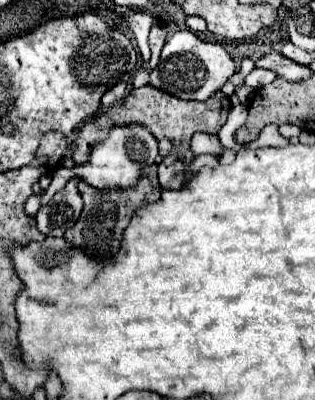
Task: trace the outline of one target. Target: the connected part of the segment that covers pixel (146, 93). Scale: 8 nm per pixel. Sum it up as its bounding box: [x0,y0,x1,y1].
[73,86,231,168]

